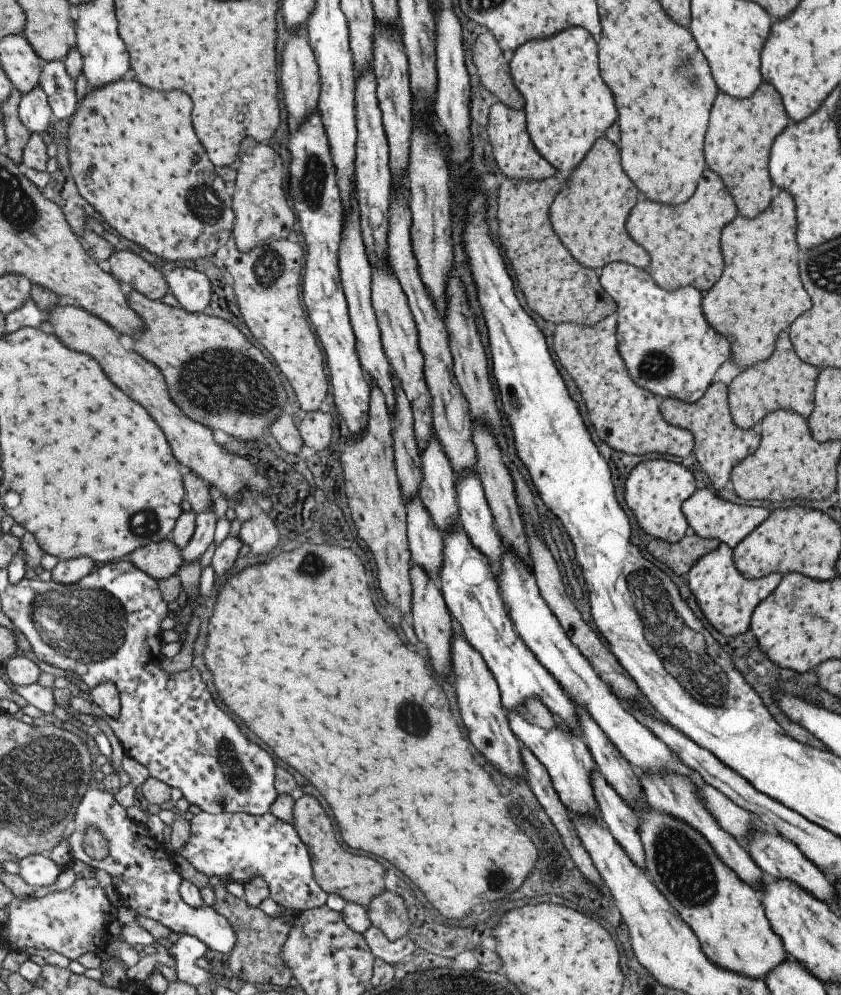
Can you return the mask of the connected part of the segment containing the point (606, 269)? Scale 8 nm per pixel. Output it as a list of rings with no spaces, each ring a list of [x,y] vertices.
[[[615,261],[606,264],[598,272],[601,288],[616,304],[616,338],[618,353],[623,360],[629,378],[641,388],[661,399],[677,399],[691,404],[697,402],[712,383],[715,370],[729,358],[731,350],[725,338],[711,330],[701,314],[701,294],[693,288],[663,290],[657,286],[647,270],[639,270],[627,263]]]

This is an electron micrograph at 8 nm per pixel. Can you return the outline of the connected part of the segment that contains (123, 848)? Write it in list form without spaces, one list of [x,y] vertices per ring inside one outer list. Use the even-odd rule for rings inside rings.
[[[93,788],[86,790],[77,805],[72,826],[65,836],[73,858],[95,870],[104,870],[112,878],[112,886],[119,895],[120,904],[155,922],[161,923],[171,932],[189,935],[200,940],[207,948],[228,954],[235,944],[235,933],[223,915],[213,907],[201,905],[190,907],[178,893],[182,878],[175,870],[171,856],[141,824],[133,822],[113,799],[107,790]],[[93,825],[105,837],[108,844],[107,854],[92,858],[82,846],[85,828]]]

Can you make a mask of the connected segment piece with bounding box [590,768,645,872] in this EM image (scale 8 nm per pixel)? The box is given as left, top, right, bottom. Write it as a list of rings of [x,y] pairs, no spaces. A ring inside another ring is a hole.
[[[596,768],[590,776],[590,783],[599,809],[599,820],[626,852],[631,864],[645,872],[645,855],[638,833],[640,820],[637,812],[623,802]]]

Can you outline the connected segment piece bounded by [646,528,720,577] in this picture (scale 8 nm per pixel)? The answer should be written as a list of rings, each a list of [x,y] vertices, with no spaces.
[[[689,528],[684,537],[674,543],[653,538],[649,539],[646,550],[655,560],[663,562],[676,575],[684,577],[698,558],[714,551],[719,543],[715,539],[702,539]]]

